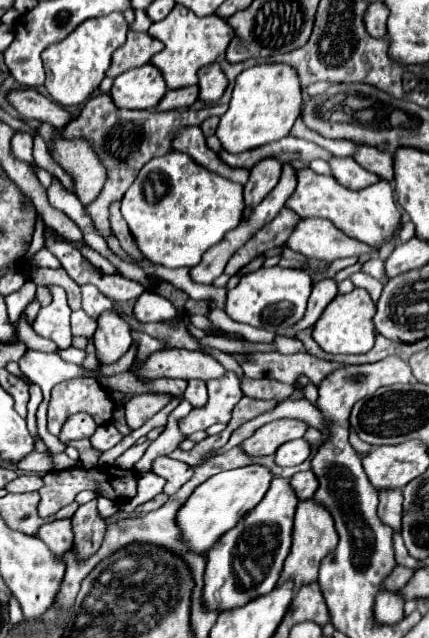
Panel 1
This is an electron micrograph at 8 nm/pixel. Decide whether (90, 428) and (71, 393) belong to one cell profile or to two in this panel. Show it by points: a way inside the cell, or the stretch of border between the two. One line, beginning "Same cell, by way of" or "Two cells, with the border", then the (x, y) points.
Two cells, with the border (58, 437), (66, 420), (77, 413), (89, 414), (94, 419), (94, 422), (99, 425)

